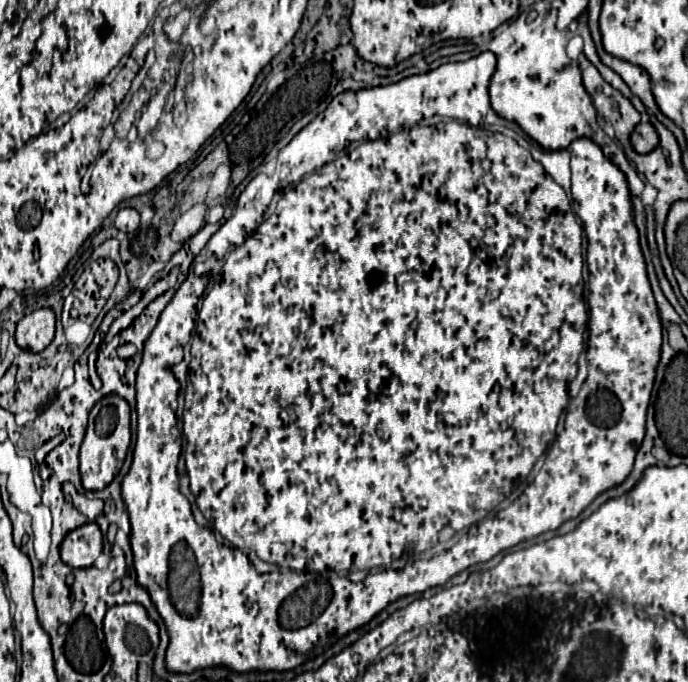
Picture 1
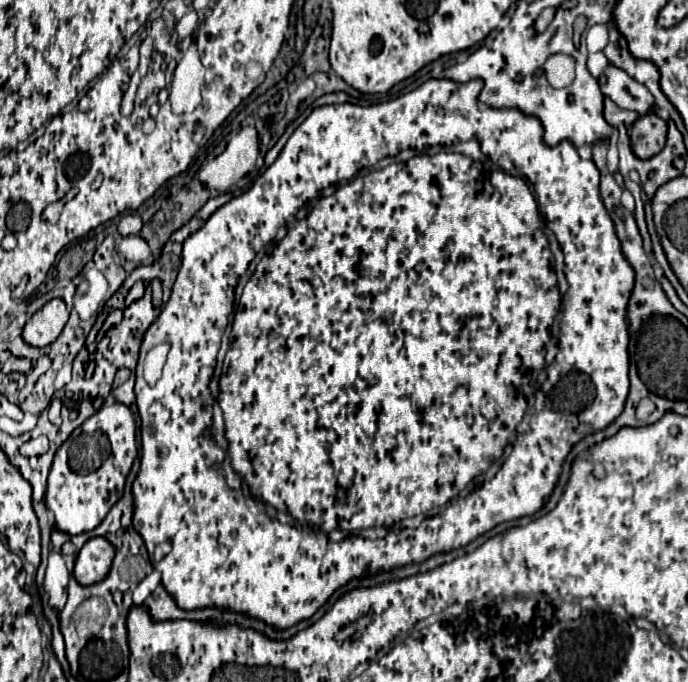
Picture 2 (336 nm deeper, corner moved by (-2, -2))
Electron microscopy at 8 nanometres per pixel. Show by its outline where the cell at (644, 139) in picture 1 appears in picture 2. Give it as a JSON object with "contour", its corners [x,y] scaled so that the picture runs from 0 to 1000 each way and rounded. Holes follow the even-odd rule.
{"contour":[[[953,166],[930,169],[916,189],[916,207],[927,233],[951,230],[968,210],[968,177]]]}

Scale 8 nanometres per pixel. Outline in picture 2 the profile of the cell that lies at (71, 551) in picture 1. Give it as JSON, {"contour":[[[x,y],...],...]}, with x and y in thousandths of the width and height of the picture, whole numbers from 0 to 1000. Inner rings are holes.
{"contour":[[[151,787],[131,790],[113,811],[108,831],[110,852],[125,861],[148,852],[160,837],[163,820],[166,820],[166,802],[160,793],[154,793]]]}

